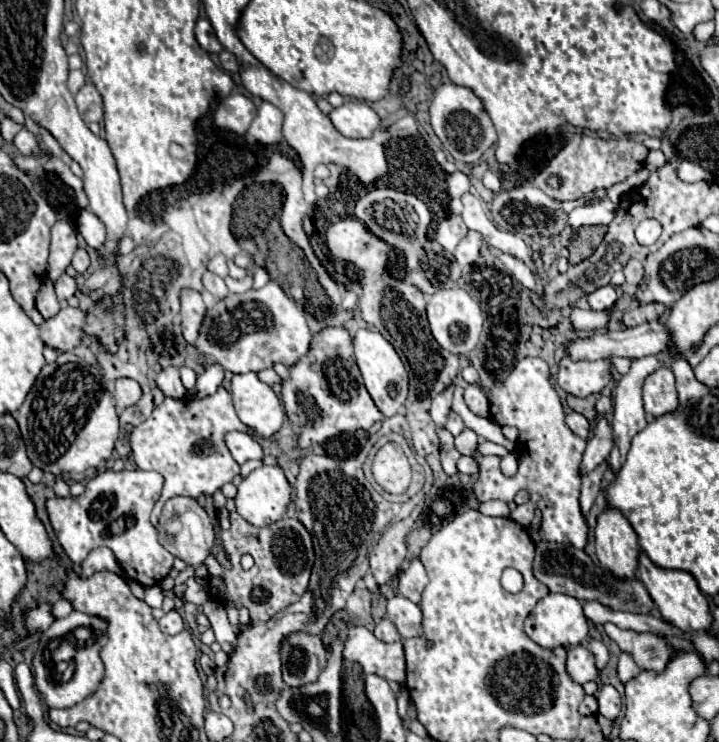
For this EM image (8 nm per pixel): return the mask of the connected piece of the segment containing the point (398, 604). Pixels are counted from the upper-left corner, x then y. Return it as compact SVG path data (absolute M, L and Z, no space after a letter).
M395 595L387 603L387 617L395 623L403 639L421 635L421 609L413 601Z

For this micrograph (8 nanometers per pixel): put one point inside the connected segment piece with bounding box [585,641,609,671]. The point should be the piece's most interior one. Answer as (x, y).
(599, 651)

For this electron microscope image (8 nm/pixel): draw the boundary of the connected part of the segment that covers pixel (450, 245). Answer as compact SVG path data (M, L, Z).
M451 215L447 219L443 219L437 227L437 243L445 249L445 251L455 251L457 243L463 241L467 237L469 229L463 223L463 219L459 215Z

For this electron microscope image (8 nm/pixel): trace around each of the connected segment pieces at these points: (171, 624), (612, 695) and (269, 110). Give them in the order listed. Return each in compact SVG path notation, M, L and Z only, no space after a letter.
M173 609L169 613L165 613L161 619L159 619L159 627L165 635L177 635L183 631L183 619L181 615Z
M603 685L597 691L597 701L599 701L599 713L611 721L617 719L617 715L621 713L621 695L617 693L617 689L613 685Z
M263 101L259 111L257 111L257 117L253 119L253 123L247 131L247 135L253 137L257 143L263 143L263 145L279 143L283 139L281 123L283 123L281 111L275 105Z

